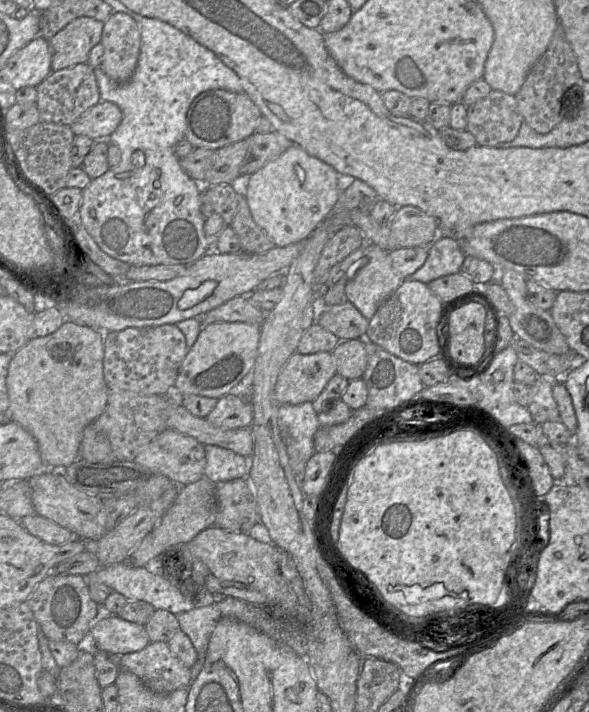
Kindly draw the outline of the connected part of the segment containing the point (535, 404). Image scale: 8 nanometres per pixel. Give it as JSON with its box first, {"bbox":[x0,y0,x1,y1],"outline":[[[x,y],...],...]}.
{"bbox":[528,375,560,425],"outline":[[[538,375],[535,383],[529,385],[530,403],[528,410],[533,422],[537,425],[541,425],[546,421],[560,420],[558,406],[552,394],[554,381],[557,380]]]}

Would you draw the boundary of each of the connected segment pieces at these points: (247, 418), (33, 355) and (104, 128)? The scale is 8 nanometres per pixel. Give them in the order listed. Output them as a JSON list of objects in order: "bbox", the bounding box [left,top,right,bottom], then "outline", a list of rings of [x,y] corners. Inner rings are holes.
[{"bbox":[206,393,253,429],"outline":[[[229,393],[218,399],[206,419],[221,429],[248,428],[253,421],[252,404],[250,399]]]},{"bbox":[6,321,105,470],"outline":[[[66,321],[55,332],[35,337],[12,354],[6,377],[10,419],[31,433],[46,467],[63,470],[79,459],[86,426],[105,410],[104,343],[97,329]]]},{"bbox":[70,101,123,140],"outline":[[[100,101],[78,117],[70,128],[77,136],[87,136],[93,140],[109,139],[123,119],[118,105]]]}]

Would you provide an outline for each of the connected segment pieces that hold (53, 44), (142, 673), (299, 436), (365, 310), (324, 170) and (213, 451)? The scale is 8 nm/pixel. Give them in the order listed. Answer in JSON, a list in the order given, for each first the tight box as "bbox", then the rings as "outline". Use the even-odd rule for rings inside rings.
[{"bbox":[48,16,104,71],"outline":[[[83,16],[48,39],[52,54],[51,71],[87,63],[91,49],[101,40],[103,26],[104,22]]]},{"bbox":[120,642,191,694],"outline":[[[151,642],[141,651],[123,654],[120,669],[128,669],[158,694],[169,694],[191,684],[191,669],[172,654],[167,642]]]},{"bbox":[278,402,319,463],"outline":[[[312,402],[280,404],[278,425],[284,442],[286,436],[290,436],[297,443],[300,458],[307,463],[316,452],[314,435],[319,428],[318,413],[314,410]]]},{"bbox":[345,242,405,320],"outline":[[[366,242],[365,254],[367,264],[346,282],[345,293],[348,301],[370,320],[405,278],[393,269],[389,251]]]},{"bbox":[239,144,343,247],"outline":[[[292,144],[278,158],[269,161],[247,178],[242,178],[243,182],[239,187],[247,200],[255,223],[276,247],[286,247],[304,242],[336,209],[343,190],[343,179],[332,166],[309,155],[299,145]]]},{"bbox":[204,445,251,483],"outline":[[[205,445],[204,476],[213,483],[246,478],[251,469],[251,456],[242,456],[232,450]]]}]

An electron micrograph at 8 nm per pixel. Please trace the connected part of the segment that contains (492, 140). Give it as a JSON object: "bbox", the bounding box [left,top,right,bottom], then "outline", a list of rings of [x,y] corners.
{"bbox":[467,89,524,147],"outline":[[[492,89],[486,97],[480,99],[475,104],[467,106],[467,130],[474,135],[477,144],[480,146],[494,147],[500,143],[512,141],[518,135],[523,121],[524,118],[515,96],[499,90]]]}

